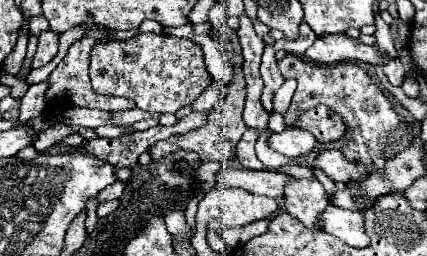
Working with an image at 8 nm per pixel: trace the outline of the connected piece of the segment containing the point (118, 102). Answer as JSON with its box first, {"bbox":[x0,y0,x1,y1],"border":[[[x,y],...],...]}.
{"bbox":[47,25,135,109],"border":[[[83,25],[83,27],[89,27],[89,35],[77,43],[73,43],[65,55],[65,59],[57,65],[57,69],[49,75],[49,91],[47,91],[47,103],[53,105],[53,107],[65,107],[65,105],[77,105],[77,107],[95,107],[95,109],[133,109],[135,107],[135,101],[131,99],[123,99],[123,97],[105,97],[105,95],[97,95],[93,93],[91,85],[89,85],[89,53],[91,53],[91,45],[95,41],[111,41],[109,35],[105,35],[105,31],[97,25]]]}

